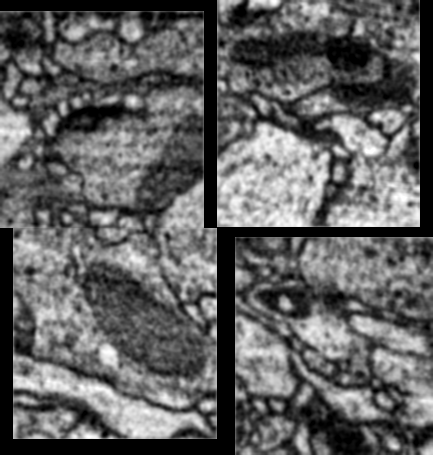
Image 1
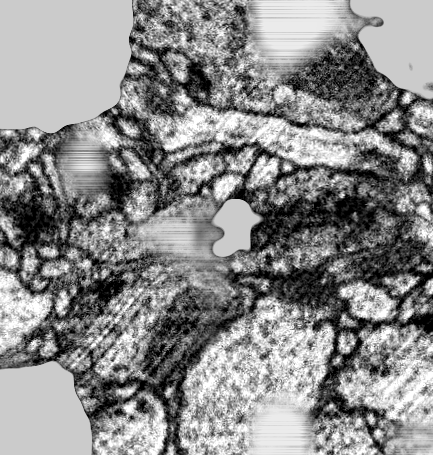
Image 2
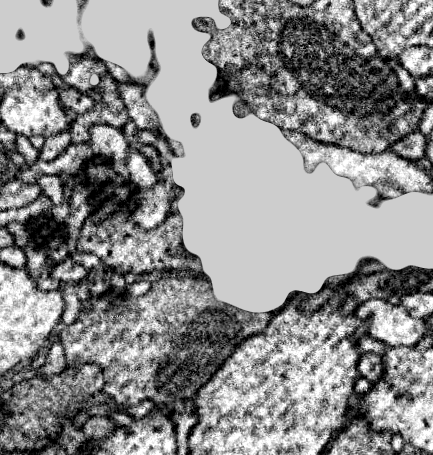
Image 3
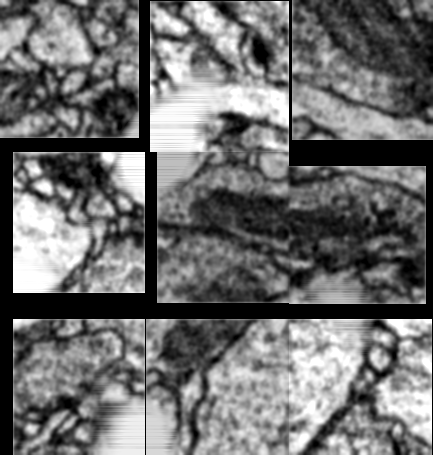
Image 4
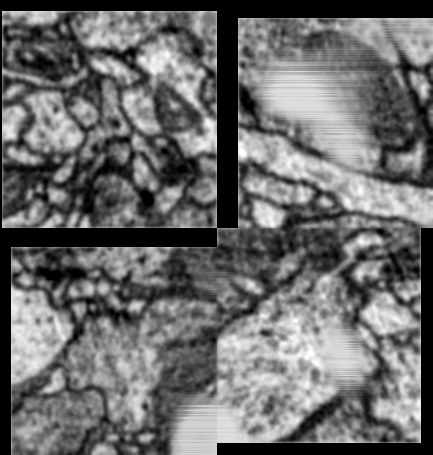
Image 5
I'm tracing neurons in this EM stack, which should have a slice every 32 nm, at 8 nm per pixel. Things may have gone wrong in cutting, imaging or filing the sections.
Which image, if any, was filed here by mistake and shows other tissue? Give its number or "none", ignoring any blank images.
none

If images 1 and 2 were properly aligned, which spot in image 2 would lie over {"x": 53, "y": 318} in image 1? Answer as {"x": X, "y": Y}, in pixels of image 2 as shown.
{"x": 225, "y": 72}

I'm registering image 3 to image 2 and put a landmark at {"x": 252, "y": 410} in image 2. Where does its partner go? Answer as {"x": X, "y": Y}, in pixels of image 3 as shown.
{"x": 268, "y": 429}

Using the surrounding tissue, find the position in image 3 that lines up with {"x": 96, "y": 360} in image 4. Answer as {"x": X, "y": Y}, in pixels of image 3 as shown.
{"x": 78, "y": 397}

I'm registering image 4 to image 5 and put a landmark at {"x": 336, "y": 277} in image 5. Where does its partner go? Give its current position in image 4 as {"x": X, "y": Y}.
{"x": 354, "y": 275}

